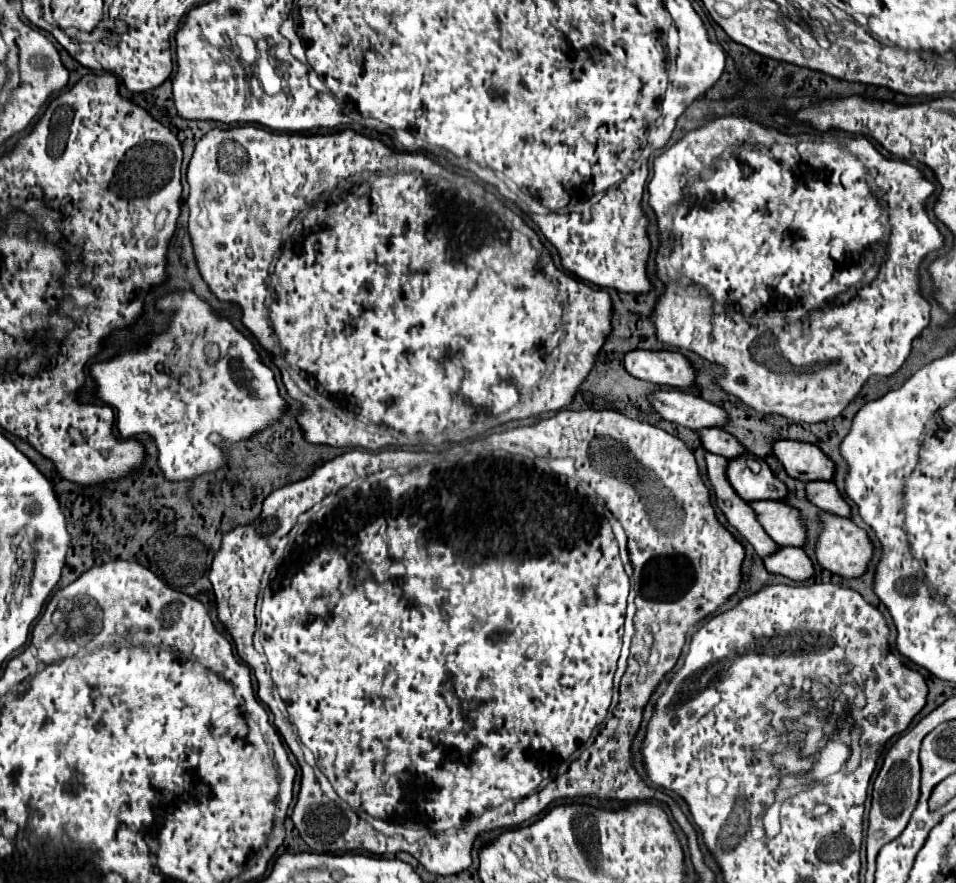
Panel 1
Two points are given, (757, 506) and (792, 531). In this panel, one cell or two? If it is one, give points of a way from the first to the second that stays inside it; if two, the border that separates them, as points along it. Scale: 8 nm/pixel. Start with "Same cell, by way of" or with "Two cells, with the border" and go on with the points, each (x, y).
Same cell, by way of (789, 528)

